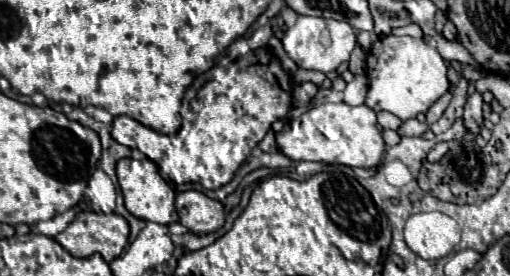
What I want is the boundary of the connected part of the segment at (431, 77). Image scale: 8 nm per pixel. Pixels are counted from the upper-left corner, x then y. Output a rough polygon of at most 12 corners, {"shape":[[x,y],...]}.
{"shape":[[382,36],[366,58],[374,112],[426,114],[448,68],[426,38]]}

